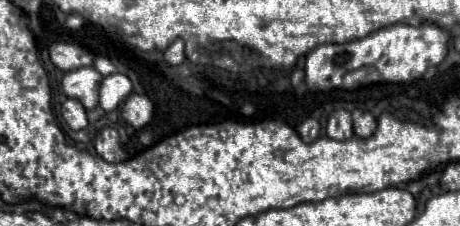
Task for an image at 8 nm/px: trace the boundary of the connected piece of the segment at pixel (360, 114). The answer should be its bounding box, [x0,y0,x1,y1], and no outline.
[353,111,375,135]

